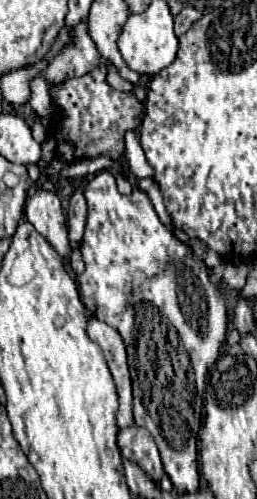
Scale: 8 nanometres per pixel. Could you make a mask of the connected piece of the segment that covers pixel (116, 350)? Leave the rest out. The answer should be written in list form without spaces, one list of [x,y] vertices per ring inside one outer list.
[[[98,318],[88,320],[88,336],[92,342],[96,342],[106,358],[106,364],[110,368],[110,374],[116,384],[118,392],[118,412],[116,422],[118,428],[128,428],[134,424],[132,418],[132,380],[128,372],[128,356],[122,342],[122,336],[112,326],[100,322]]]

